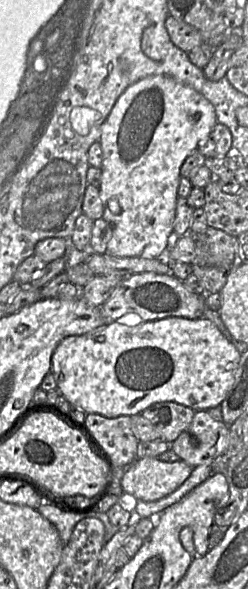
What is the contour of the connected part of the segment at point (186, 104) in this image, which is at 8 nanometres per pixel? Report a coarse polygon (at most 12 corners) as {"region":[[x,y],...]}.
{"region":[[165,75],[101,126],[106,254],[162,259],[213,105]]}

